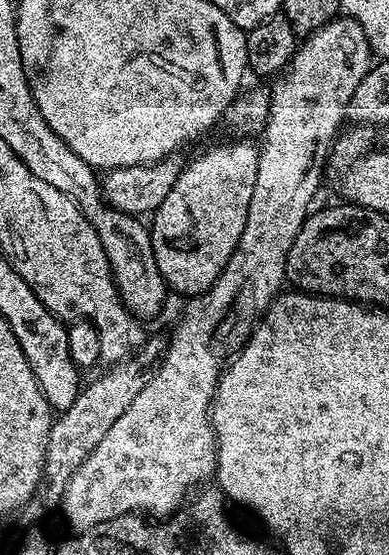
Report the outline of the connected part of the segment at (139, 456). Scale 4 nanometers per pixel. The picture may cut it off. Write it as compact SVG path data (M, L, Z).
M339 16L327 22L304 42L307 43L304 46L302 43L291 57L291 65L282 71L278 79L280 82L269 92L267 124L261 131L263 142L259 146L253 200L249 200L249 212L245 228L241 232L241 240L233 256L229 256L215 285L188 301L191 303L183 310L183 319L171 338L171 347L168 350L166 347L165 357L158 363L154 371L156 374L152 373L145 388L141 388L141 396L137 396L137 400L133 400L133 404L125 408L121 420L117 420L117 424L113 424L113 428L105 432L101 444L97 444L85 464L81 464L77 472L73 472L73 480L69 480L61 503L61 515L72 526L72 531L82 532L97 524L105 524L117 516L136 512L162 520L176 513L188 501L192 491L202 487L206 483L203 481L207 477L210 479L215 473L217 447L215 429L211 427L210 408L215 401L215 390L219 386L221 365L219 366L218 356L211 351L211 341L214 340L219 325L226 320L231 306L251 306L255 316L259 316L284 289L289 248L293 248L293 240L297 240L297 232L301 232L303 221L312 209L311 201L319 190L319 178L321 182L324 177L327 156L344 125L349 100L353 100L353 92L357 92L357 86L373 65L373 51L369 40L361 24L349 17Z

